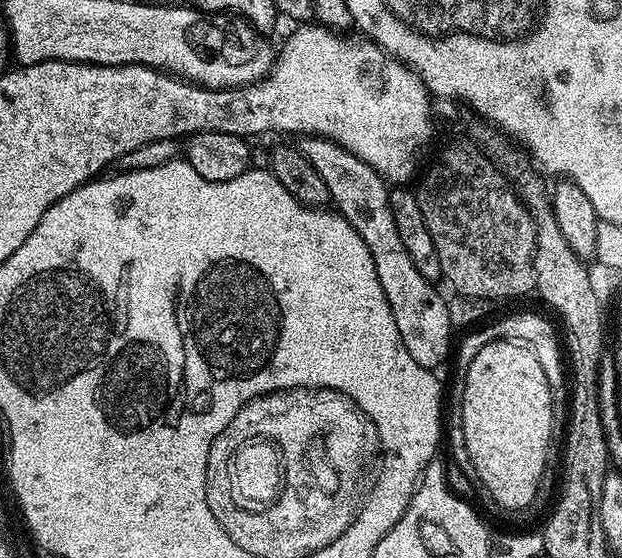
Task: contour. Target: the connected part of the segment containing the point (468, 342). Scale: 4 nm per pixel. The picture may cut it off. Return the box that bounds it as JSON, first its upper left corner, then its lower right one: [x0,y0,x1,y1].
[446,311,562,468]

